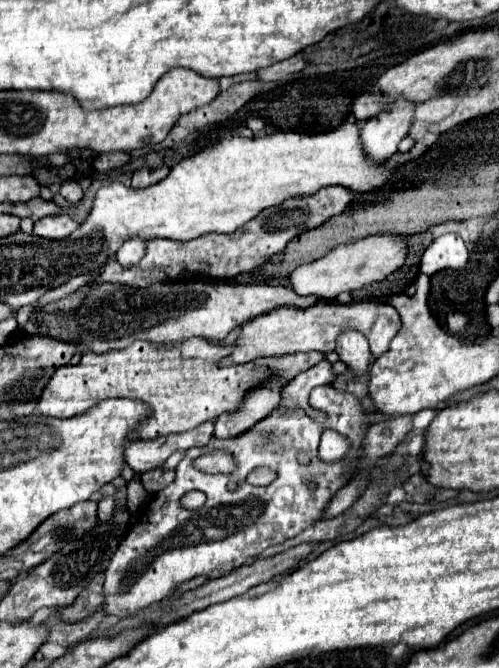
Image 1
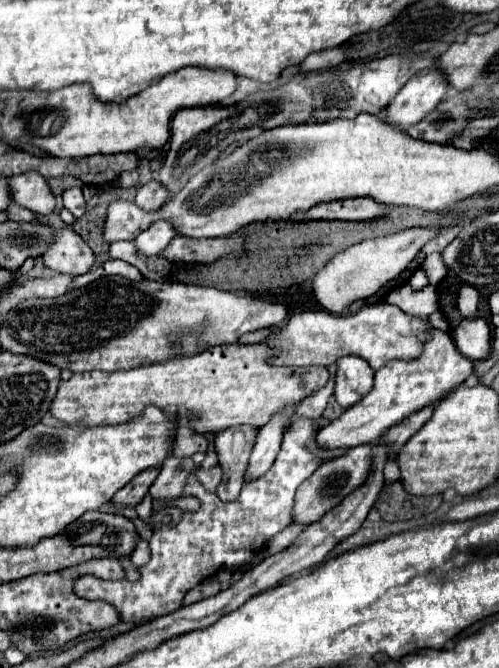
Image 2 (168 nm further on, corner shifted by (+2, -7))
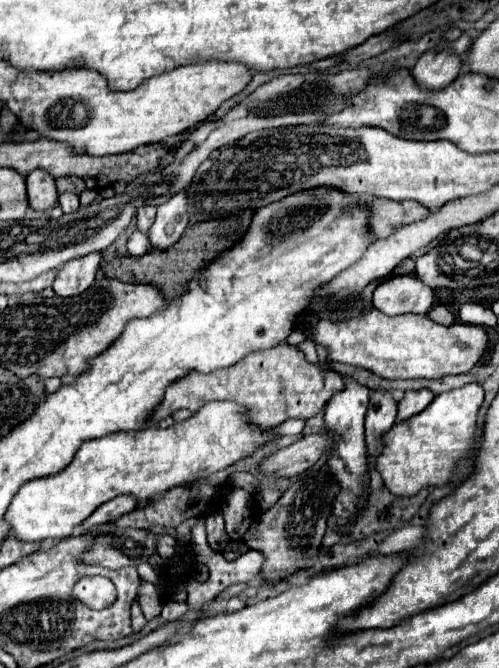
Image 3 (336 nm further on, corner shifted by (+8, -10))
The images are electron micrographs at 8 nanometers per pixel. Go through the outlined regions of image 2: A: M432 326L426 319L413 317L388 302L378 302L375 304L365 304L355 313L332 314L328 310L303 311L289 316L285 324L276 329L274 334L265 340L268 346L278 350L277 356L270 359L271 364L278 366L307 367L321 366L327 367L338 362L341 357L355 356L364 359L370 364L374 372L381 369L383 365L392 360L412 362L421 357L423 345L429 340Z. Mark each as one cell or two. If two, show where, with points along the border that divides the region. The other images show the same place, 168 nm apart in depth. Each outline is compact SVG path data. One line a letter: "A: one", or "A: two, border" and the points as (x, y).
A: one

